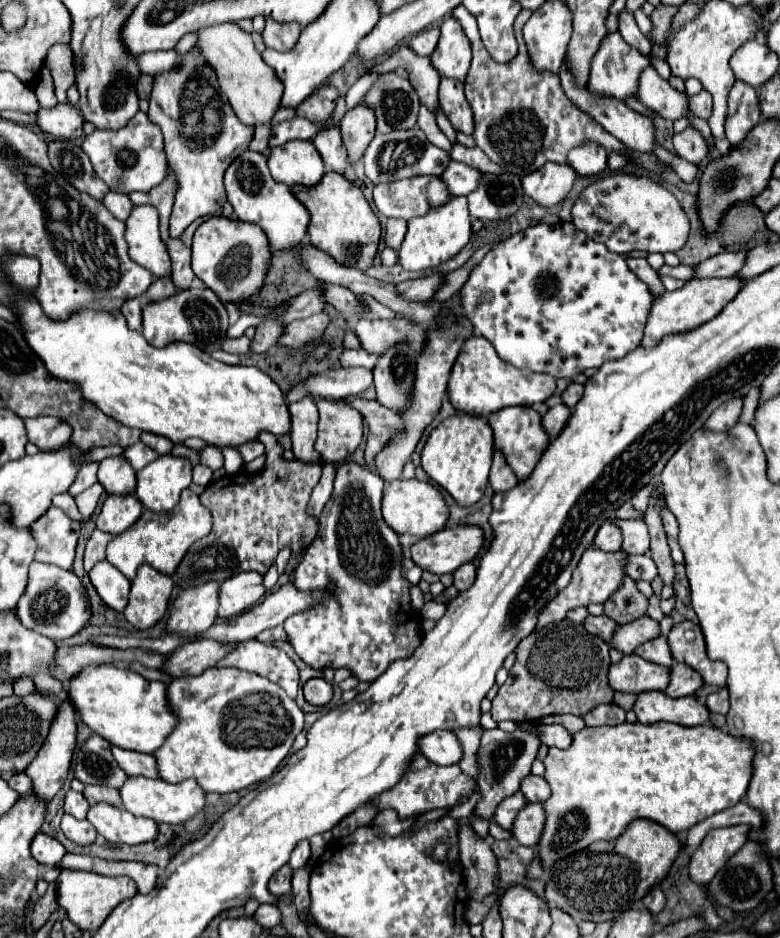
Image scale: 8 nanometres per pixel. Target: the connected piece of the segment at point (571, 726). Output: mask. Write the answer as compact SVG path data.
M565 714L565 716L543 716L541 720L539 720L541 724L551 724L551 722L559 722L559 724L565 724L567 726L567 730L573 734L573 732L577 732L577 730L581 730L581 728L585 728L585 720L581 718L581 716L575 716L575 714Z

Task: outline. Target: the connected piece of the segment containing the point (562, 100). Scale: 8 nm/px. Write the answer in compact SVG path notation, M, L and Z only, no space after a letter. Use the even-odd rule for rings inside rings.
M463 6L455 8L453 16L461 22L473 48L473 60L465 80L465 96L473 110L475 122L473 138L491 162L523 178L539 170L545 162L565 164L569 150L587 140L599 142L607 152L617 150L627 154L623 142L615 140L615 136L599 128L599 124L595 124L589 114L581 112L567 100L557 74L539 72L537 68L531 68L531 58L521 36L521 28L529 20L531 10L521 10L515 20L515 38L519 42L519 54L509 64L499 64L489 56L479 38L475 18Z

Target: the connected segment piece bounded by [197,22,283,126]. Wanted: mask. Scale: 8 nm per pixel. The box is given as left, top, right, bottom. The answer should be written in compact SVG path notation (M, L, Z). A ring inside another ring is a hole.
M227 22L199 30L197 46L201 48L207 64L215 68L221 92L229 98L229 104L241 122L247 126L269 124L281 106L283 82L275 76L275 70L263 62L261 54L253 46L251 34L243 32L237 24Z

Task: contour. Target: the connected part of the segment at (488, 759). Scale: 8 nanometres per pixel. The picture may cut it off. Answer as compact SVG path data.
M499 728L483 732L477 752L477 764L481 768L479 774L481 798L473 808L475 816L483 820L491 820L499 802L505 800L507 796L513 796L519 790L519 782L527 776L527 772L531 772L531 764L537 758L537 748L539 748L539 738L531 732L521 732L521 730L503 732Z

